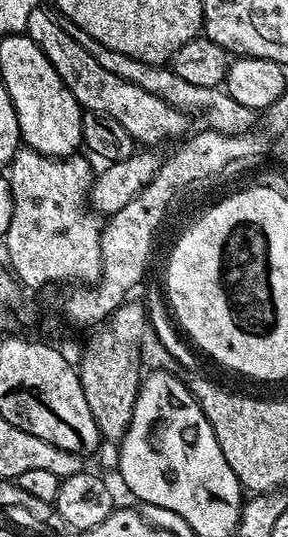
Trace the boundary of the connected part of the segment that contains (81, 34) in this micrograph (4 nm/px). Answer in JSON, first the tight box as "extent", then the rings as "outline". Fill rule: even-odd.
{"extent":[72,28,256,134],"outline":[[[82,28],[78,30],[78,35],[74,35],[72,39],[75,39],[76,43],[79,43],[88,55],[96,59],[96,63],[100,67],[107,68],[112,74],[126,79],[133,85],[143,87],[144,90],[163,98],[170,106],[174,106],[182,112],[198,111],[202,113],[209,128],[220,130],[221,133],[238,134],[249,132],[254,127],[252,126],[253,123],[254,125],[256,123],[255,112],[248,107],[244,107],[242,103],[236,102],[231,96],[228,96],[223,88],[195,87],[192,83],[188,83],[186,79],[176,75],[173,69],[167,66],[142,63],[138,59],[133,59],[130,55],[123,55],[120,51],[112,51],[111,48],[105,47],[96,39],[93,39],[92,35],[88,35]]]}

